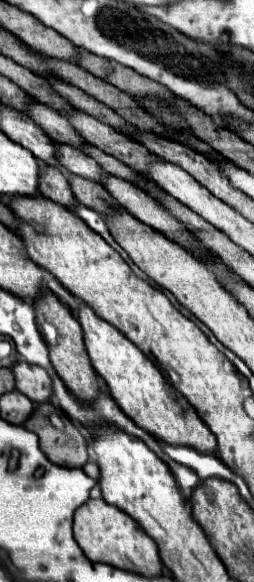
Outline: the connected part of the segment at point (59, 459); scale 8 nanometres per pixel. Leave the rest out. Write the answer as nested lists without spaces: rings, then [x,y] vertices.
[[[34,412],[26,422],[24,428],[32,430],[40,438],[40,448],[48,456],[50,462],[68,468],[82,468],[88,460],[86,454],[86,438],[74,430],[68,422],[66,430],[58,430],[48,414]]]

